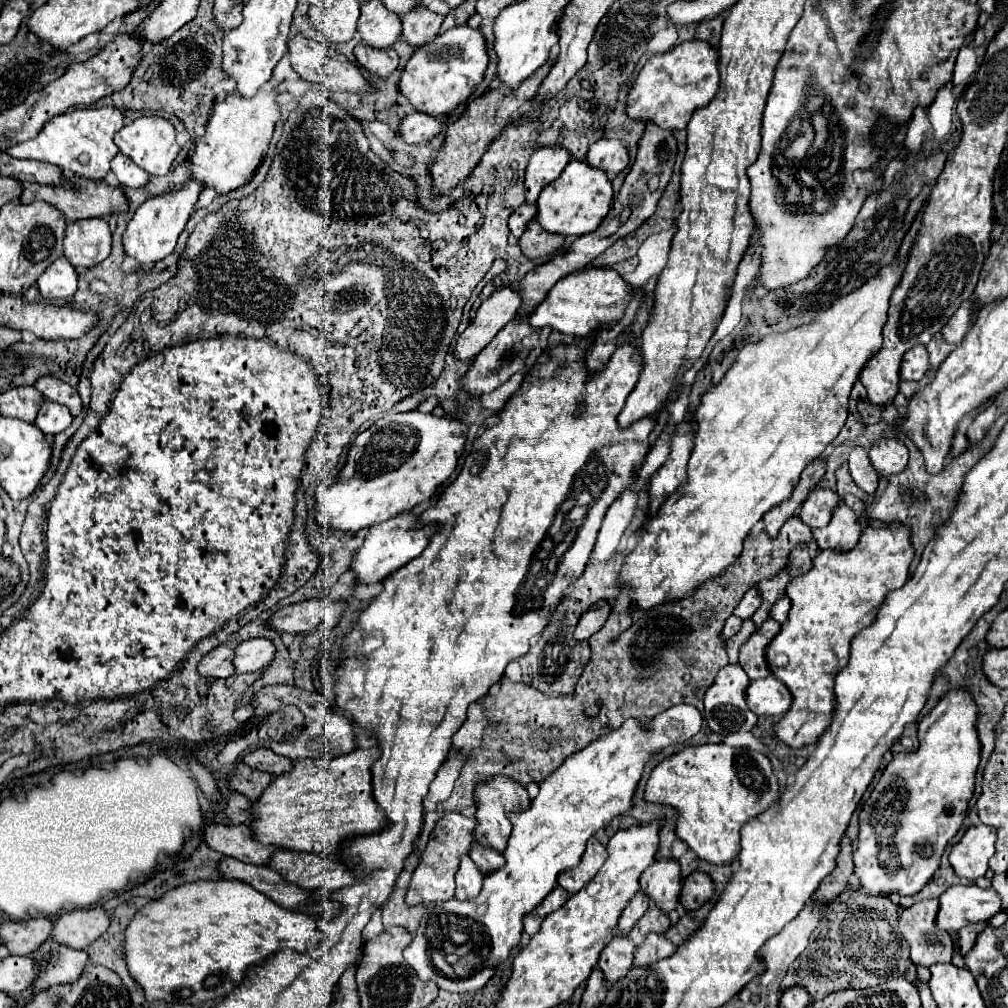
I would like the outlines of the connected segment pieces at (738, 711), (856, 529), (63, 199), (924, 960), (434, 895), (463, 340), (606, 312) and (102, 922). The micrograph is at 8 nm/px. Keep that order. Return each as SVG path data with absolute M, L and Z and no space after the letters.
M730 663L724 669L718 671L714 683L708 687L706 695L704 695L704 719L706 725L718 733L718 735L728 735L728 733L736 733L736 731L750 731L758 717L748 709L746 701L744 701L744 689L748 685L748 675L744 673L744 669L740 669L738 663Z
M840 503L832 515L832 521L824 529L816 529L812 533L820 551L848 551L858 543L866 527L866 515L856 515L850 507Z
M74 179L78 185L78 191L72 189L64 189L64 187L50 187L50 185L38 185L38 183L28 183L24 185L22 203L30 203L34 199L40 201L48 201L54 207L58 207L66 219L86 219L86 217L106 217L110 213L118 213L118 211L126 211L128 209L128 201L122 193L120 187L110 187L104 181L88 181L88 179Z
M938 899L914 903L900 911L900 935L910 945L914 965L932 967L934 963L950 963L952 937L948 931L936 929Z
M446 813L434 829L432 839L428 841L428 847L424 849L420 863L416 871L412 873L412 881L406 893L406 903L408 905L426 905L434 901L448 901L454 897L454 873L458 867L458 861L462 855L466 855L472 847L472 833L476 827L474 817L464 817L460 813Z
M502 287L490 299L486 299L476 311L474 321L466 327L464 333L458 335L454 345L454 357L460 361L468 361L484 349L488 341L514 319L516 309L520 307L520 295L516 289Z
M590 267L590 269L574 271L550 289L546 299L530 315L528 323L532 327L552 327L554 331L560 331L560 333L584 337L584 335L594 333L596 329L608 329L612 323L622 321L628 301L632 301L634 295L638 293L642 291L628 285L612 269Z
M98 905L92 909L76 909L54 921L52 937L72 949L86 949L110 925L106 911Z

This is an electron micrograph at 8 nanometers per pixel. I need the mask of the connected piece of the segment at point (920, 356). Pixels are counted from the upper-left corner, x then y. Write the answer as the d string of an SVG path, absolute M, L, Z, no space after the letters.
M916 345L908 353L904 353L902 365L900 365L900 377L904 381L920 381L926 375L928 369L930 369L930 365L928 365L926 347L924 345Z

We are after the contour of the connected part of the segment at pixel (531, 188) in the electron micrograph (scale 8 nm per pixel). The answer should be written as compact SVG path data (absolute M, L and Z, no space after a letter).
M548 145L540 147L532 153L526 173L524 173L524 187L526 187L526 203L536 203L540 191L552 183L568 165L570 151L566 151L560 145Z

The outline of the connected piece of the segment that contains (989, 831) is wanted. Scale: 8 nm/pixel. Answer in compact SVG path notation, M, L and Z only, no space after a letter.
M988 825L968 827L964 837L950 851L950 865L958 877L976 881L988 871L988 861L994 855L996 831Z

